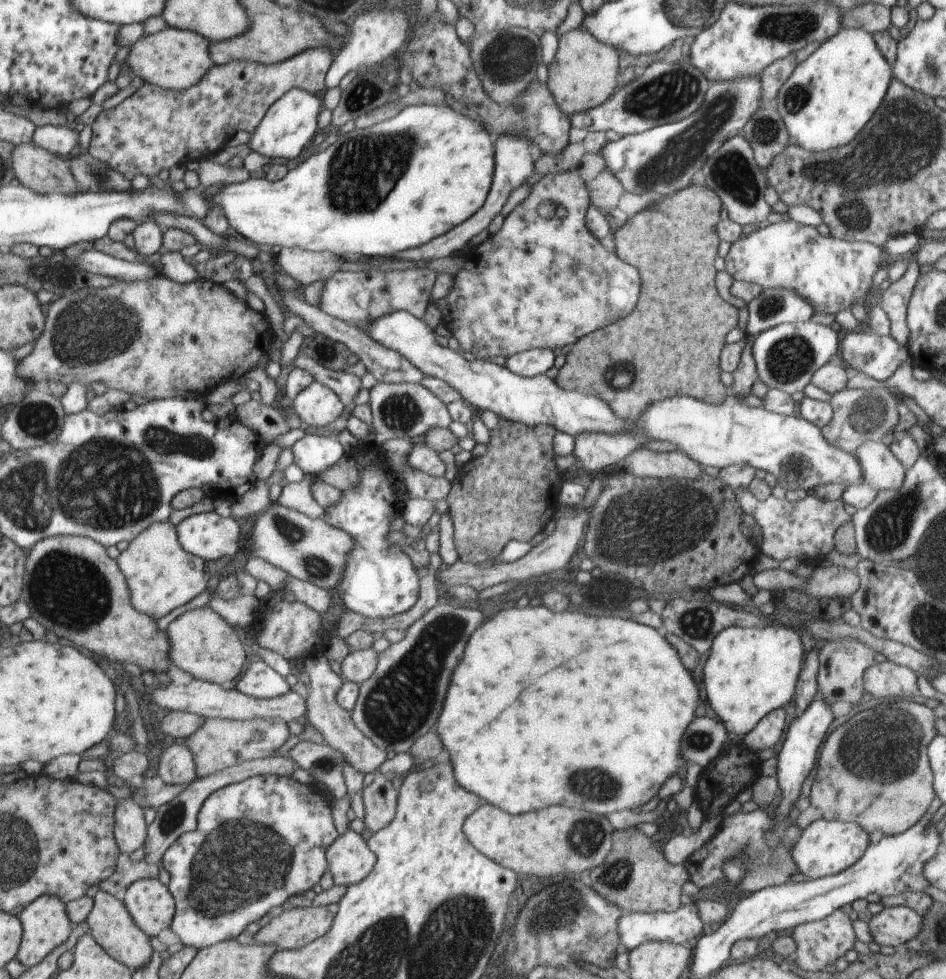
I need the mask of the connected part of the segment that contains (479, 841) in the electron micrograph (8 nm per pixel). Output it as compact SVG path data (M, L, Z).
M482 803L463 827L470 844L490 860L504 868L526 876L550 878L558 874L582 874L604 862L611 849L614 828L608 817L596 816L586 810L552 806L544 812L512 815L500 808Z

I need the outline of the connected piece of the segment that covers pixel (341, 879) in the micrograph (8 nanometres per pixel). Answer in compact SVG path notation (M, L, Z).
M350 830L328 848L327 864L333 884L346 888L363 882L376 865L377 857L361 834Z

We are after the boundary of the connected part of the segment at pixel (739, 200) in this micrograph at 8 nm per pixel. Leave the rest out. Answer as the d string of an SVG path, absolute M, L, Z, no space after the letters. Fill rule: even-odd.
M742 133L728 139L712 156L706 159L701 168L706 187L715 192L726 208L729 219L740 226L759 227L767 224L771 205L765 201L765 190L769 184L767 172L755 161L750 143Z

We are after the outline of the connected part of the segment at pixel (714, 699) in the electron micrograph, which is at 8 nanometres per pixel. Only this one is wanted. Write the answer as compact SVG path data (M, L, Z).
M780 623L762 628L731 626L714 637L709 651L703 669L706 698L730 736L744 737L769 712L795 696L805 652L795 628Z

